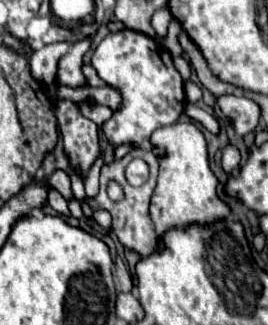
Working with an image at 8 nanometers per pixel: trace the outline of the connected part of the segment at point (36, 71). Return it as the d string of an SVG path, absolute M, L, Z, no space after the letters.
M60 41L52 45L44 45L42 49L34 51L32 57L28 59L32 77L50 85L56 81L56 71L58 71L58 61L70 51L70 43Z

